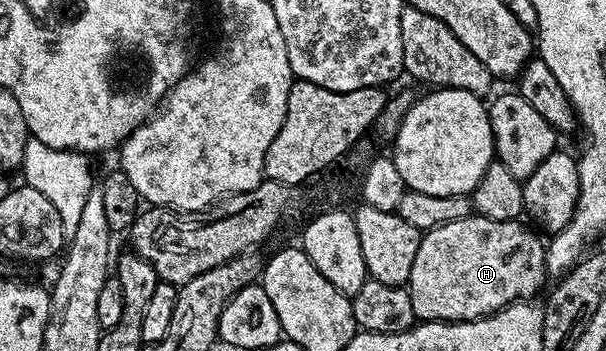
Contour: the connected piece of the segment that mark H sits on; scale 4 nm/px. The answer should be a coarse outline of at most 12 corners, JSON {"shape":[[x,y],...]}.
{"shape":[[474,213],[422,232],[416,320],[464,323],[534,300],[547,248]]}

